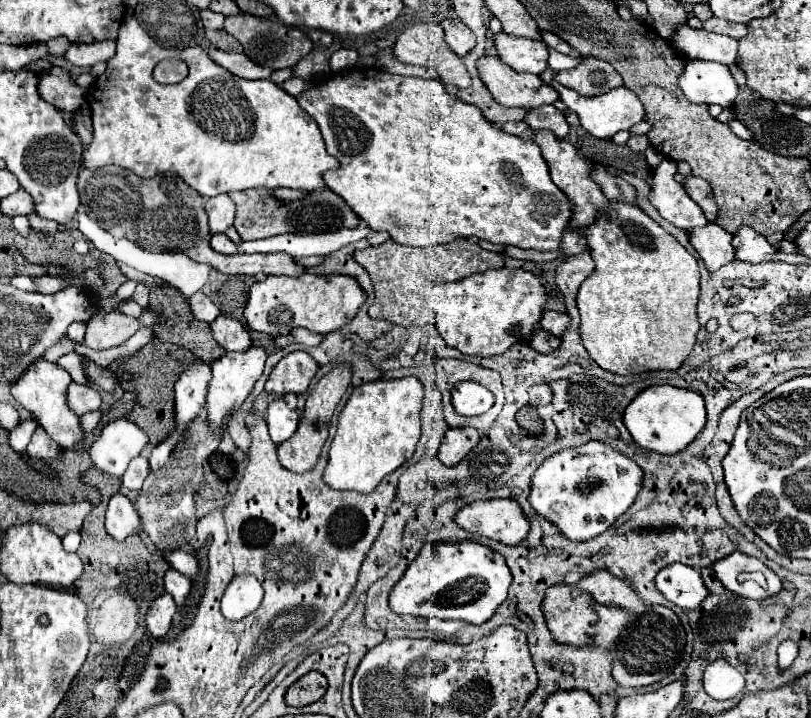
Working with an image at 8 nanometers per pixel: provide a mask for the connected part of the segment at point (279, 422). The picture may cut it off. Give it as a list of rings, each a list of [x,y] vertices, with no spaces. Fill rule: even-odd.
[[[277,399],[267,409],[267,425],[269,425],[271,439],[277,445],[281,445],[283,441],[287,441],[297,431],[299,415],[297,415],[297,411],[289,409],[283,399]]]

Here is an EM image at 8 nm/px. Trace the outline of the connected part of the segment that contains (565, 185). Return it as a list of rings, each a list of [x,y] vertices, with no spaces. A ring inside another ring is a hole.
[[[533,131],[529,139],[541,147],[541,153],[543,153],[545,161],[549,163],[549,173],[551,173],[553,183],[557,187],[561,187],[567,193],[567,197],[571,199],[571,203],[575,205],[571,227],[587,227],[587,225],[591,225],[597,219],[599,211],[609,207],[609,199],[605,197],[605,193],[601,193],[601,187],[591,177],[593,163],[587,161],[585,157],[581,157],[577,153],[577,149],[569,141],[563,141],[563,139],[555,137],[555,133],[549,133],[549,131]]]

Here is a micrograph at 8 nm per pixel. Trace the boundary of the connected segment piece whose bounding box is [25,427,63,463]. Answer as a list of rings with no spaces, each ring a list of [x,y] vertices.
[[[41,427],[35,429],[35,433],[33,433],[33,437],[31,437],[31,443],[29,443],[27,449],[25,449],[25,455],[27,455],[29,459],[41,459],[41,461],[45,461],[45,463],[57,459],[61,453],[63,453],[61,447],[59,447],[55,441],[51,441]]]

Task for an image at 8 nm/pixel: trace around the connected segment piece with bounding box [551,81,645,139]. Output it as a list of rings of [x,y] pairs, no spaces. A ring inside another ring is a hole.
[[[553,81],[551,85],[557,89],[561,101],[563,101],[571,111],[575,111],[575,113],[579,115],[581,127],[583,127],[585,131],[589,131],[593,137],[609,139],[609,137],[613,137],[617,131],[629,129],[631,125],[639,123],[639,121],[643,119],[643,115],[645,115],[641,101],[639,101],[637,95],[635,95],[633,91],[629,91],[627,87],[617,87],[617,89],[613,89],[613,91],[607,91],[607,93],[603,93],[603,95],[597,95],[597,97],[585,97],[585,95],[579,95],[577,91],[573,91],[573,89],[569,89],[569,87],[563,87],[563,85],[557,83],[557,81]]]

